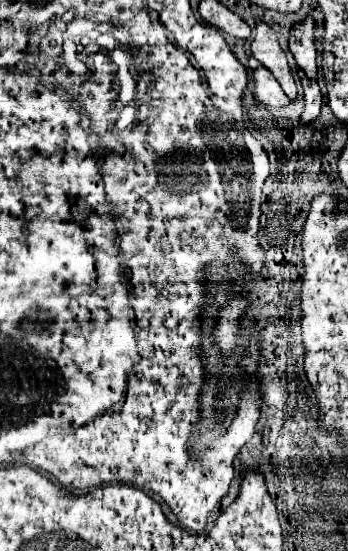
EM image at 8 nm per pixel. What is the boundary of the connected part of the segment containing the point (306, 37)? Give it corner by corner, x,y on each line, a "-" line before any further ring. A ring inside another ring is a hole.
308,16
294,26
288,40
290,52
296,58
296,64
304,70
308,78
316,78
316,48
314,48
314,36
312,36
312,30
315,32
315,29
315,21

